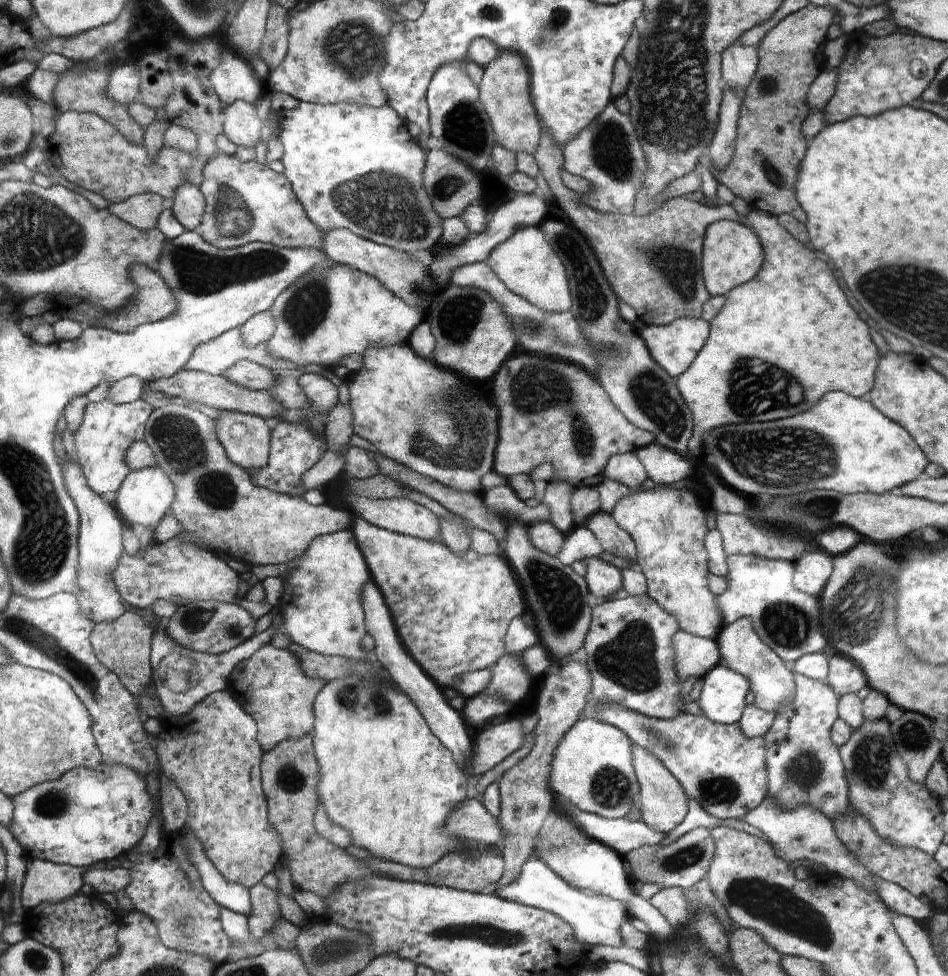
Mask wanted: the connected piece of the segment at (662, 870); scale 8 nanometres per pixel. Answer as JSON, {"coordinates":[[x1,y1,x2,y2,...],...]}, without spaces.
{"coordinates":[[697,827,684,834,673,844,656,852,656,860,650,864,648,880,662,882,664,887,688,888,694,886,701,878,707,876,714,853,715,842,710,834,711,829]]}

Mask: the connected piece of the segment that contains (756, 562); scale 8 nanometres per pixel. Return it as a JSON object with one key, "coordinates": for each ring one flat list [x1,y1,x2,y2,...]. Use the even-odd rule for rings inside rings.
{"coordinates":[[727,555,726,564,728,565,726,576,728,587,722,595,718,595,718,606,721,610,723,626,748,617,752,620,754,630,758,633,758,636,789,667,805,654,829,652,829,642,826,642,826,638,822,636,822,628,820,628,819,599,808,593,803,593,793,584,793,576,796,573,794,563,754,555]]}

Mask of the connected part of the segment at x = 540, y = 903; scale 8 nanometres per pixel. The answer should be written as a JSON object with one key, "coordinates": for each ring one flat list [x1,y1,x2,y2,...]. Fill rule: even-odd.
{"coordinates":[[535,853,525,862,524,868,522,868,520,875,517,876,516,882,504,887,500,885,496,888,494,895,502,899,518,901,531,907,541,908,562,917,568,924,573,925,574,936,577,938,577,950,575,953,578,952,581,944,585,944,586,946,604,945,610,948,624,945,620,937,619,928,626,921,627,906,610,897,578,890,576,887,569,885,559,874,556,874,544,863,540,857,537,857]]}

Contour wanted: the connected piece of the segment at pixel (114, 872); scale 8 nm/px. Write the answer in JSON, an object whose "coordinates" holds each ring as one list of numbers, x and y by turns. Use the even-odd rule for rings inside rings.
{"coordinates":[[102,864,91,868,85,878,85,882,90,883,98,894,112,893,115,896,124,894,133,880,132,868,121,866,102,867]]}

